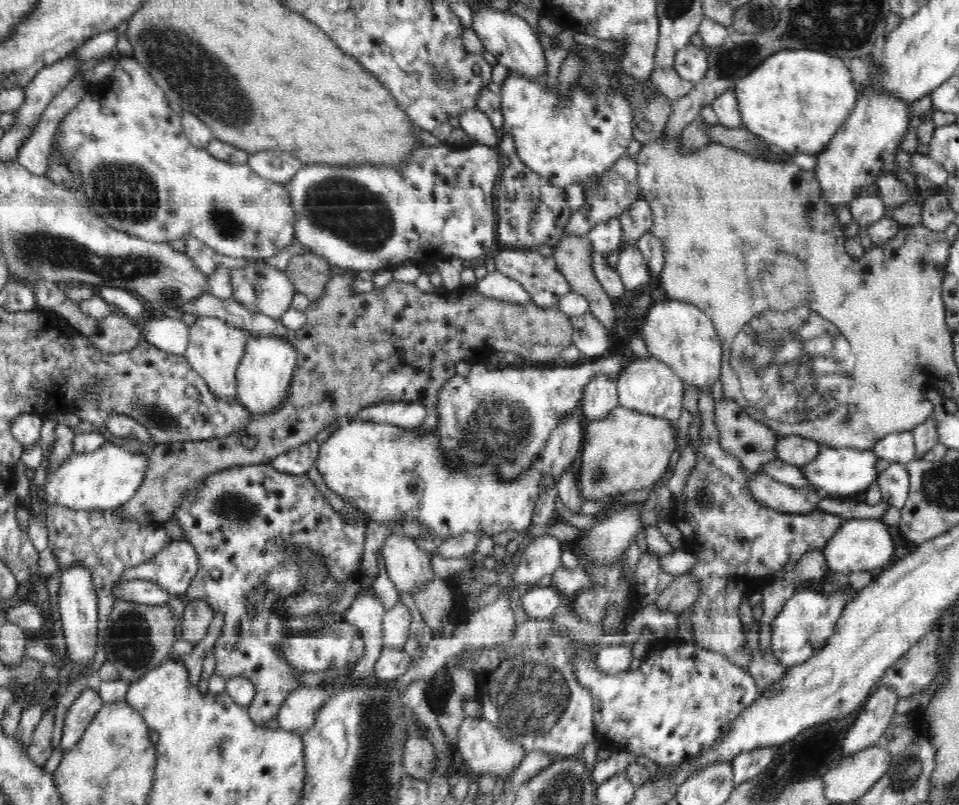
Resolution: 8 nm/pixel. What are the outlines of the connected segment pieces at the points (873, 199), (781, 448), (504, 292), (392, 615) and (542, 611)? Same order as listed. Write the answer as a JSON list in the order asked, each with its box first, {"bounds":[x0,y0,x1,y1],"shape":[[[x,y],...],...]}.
[{"bounds":[850,185,886,228],"shape":[[[876,185],[868,186],[864,196],[854,198],[850,205],[850,211],[853,218],[854,227],[864,226],[868,228],[869,224],[878,222],[880,218],[886,215],[886,206],[878,196]]]},{"bounds":[774,435,822,467],"shape":[[[798,435],[783,436],[774,444],[774,454],[780,461],[804,467],[818,456],[822,445]]]},{"bounds":[473,271,531,303],"shape":[[[497,271],[488,273],[482,280],[477,280],[473,284],[473,288],[484,297],[511,303],[531,303],[530,296],[527,296],[522,285],[511,281],[510,278],[503,277]]]},{"bounds":[382,603,411,649],"shape":[[[401,603],[385,613],[382,620],[383,647],[403,649],[408,638],[411,614],[409,609]]]},{"bounds":[521,581,567,620],"shape":[[[547,581],[538,588],[531,586],[531,589],[525,589],[525,593],[521,594],[521,600],[526,615],[533,620],[552,618],[556,608],[567,604],[564,596]]]}]

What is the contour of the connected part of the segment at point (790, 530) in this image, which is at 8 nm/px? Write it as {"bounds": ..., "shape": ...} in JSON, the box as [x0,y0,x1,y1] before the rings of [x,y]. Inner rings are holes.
{"bounds":[670,393,842,669],"shape":[[[710,393],[699,394],[699,444],[696,447],[696,466],[692,470],[688,483],[682,494],[674,496],[670,523],[675,525],[684,535],[684,548],[694,556],[695,562],[687,572],[697,582],[699,596],[694,606],[692,618],[692,631],[694,638],[700,644],[699,648],[710,652],[722,653],[736,666],[747,669],[751,655],[755,650],[750,649],[746,643],[746,632],[742,620],[738,616],[738,608],[742,596],[750,596],[751,592],[758,590],[762,584],[772,580],[774,576],[782,574],[787,562],[795,563],[806,552],[820,549],[827,544],[827,540],[841,527],[842,518],[836,514],[828,514],[816,510],[812,514],[784,514],[769,507],[762,507],[755,500],[749,485],[753,482],[754,472],[746,471],[739,458],[726,451],[720,443],[720,434],[714,424],[714,398]]]}

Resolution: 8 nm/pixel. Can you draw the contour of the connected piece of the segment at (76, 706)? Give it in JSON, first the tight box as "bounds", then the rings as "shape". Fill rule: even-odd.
{"bounds":[59,689,103,753],"shape":[[[83,689],[80,692],[64,718],[62,738],[59,746],[63,753],[70,752],[70,748],[82,738],[84,731],[88,728],[90,721],[103,707],[102,697],[99,692],[93,689]]]}

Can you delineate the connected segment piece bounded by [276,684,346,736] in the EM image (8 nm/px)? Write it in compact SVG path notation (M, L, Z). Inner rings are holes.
M338 684L334 685L323 685L323 687L316 688L308 688L308 687L300 687L296 690L290 692L290 694L284 700L284 704L280 707L278 711L278 716L276 720L277 727L280 729L284 729L293 733L298 733L301 736L303 732L306 732L315 722L319 708L322 705L325 705L329 694L340 685L346 684Z

